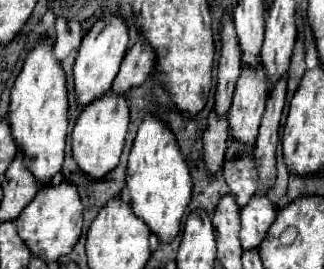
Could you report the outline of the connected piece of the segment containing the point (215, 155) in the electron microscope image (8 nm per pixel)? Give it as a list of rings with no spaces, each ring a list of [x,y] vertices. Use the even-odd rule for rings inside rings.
[[[216,110],[208,114],[208,124],[204,130],[204,162],[210,174],[218,172],[222,168],[224,160],[224,150],[228,142],[228,118],[220,118]]]

